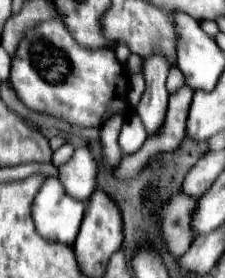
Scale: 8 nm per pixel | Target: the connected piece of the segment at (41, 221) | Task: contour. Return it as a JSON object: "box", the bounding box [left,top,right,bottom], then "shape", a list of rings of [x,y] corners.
{"box":[31,178,84,244],"shape":[[[46,178],[34,198],[31,214],[42,238],[74,244],[84,216],[84,202],[70,198],[58,178]]]}

